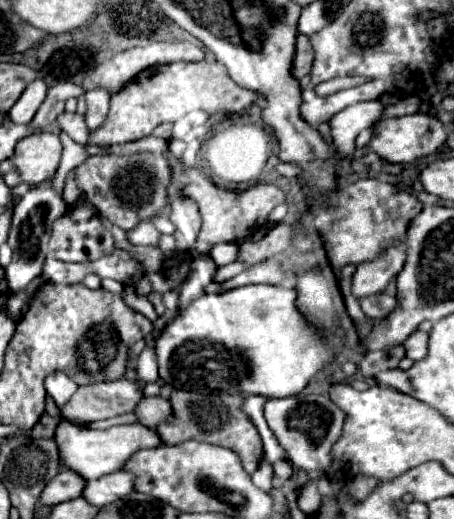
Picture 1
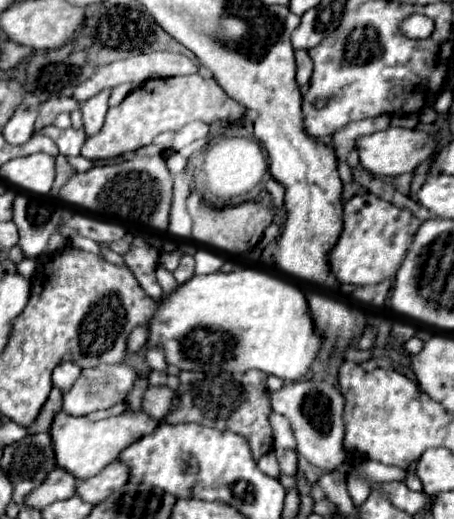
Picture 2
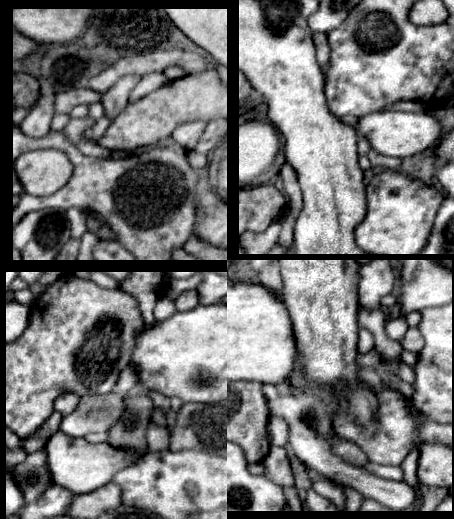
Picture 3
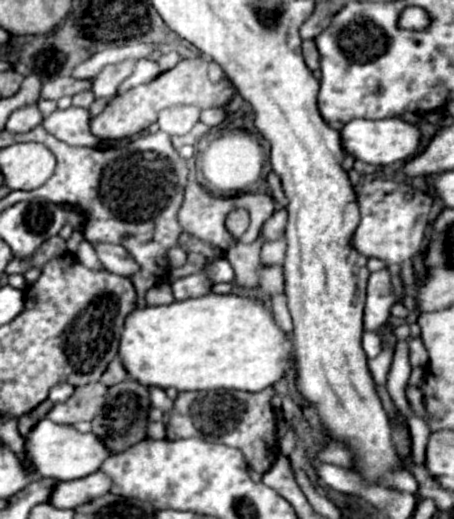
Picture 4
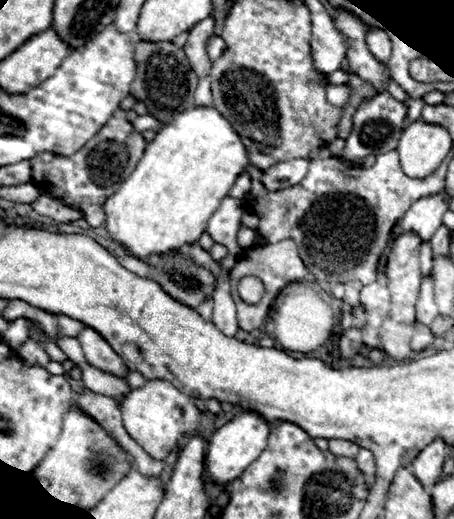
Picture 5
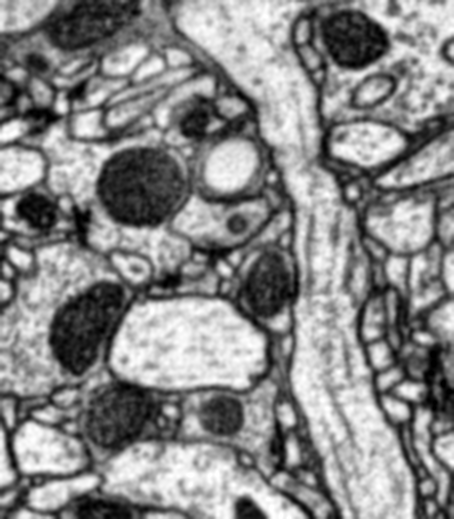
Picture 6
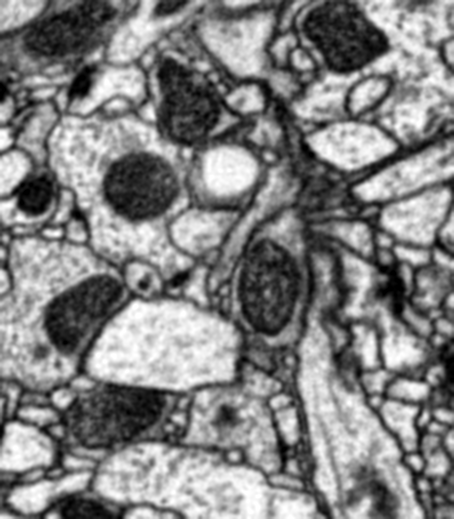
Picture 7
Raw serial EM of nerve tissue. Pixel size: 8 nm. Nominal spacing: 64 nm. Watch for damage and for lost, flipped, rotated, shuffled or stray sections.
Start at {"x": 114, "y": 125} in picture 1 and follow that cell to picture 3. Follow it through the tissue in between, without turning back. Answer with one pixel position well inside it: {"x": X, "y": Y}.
{"x": 197, "y": 97}

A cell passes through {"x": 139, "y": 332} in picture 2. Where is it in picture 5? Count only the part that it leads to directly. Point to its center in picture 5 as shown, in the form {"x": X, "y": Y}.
{"x": 202, "y": 95}

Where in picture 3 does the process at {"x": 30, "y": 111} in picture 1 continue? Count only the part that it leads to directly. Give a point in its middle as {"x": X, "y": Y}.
{"x": 38, "y": 124}

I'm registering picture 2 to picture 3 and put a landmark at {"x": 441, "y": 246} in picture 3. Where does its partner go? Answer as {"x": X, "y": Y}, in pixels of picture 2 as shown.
{"x": 423, "y": 270}

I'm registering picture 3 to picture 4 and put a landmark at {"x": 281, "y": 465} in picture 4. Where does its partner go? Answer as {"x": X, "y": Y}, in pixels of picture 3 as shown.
{"x": 278, "y": 456}

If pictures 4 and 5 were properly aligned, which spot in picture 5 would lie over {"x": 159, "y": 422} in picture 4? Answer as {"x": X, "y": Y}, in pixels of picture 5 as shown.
{"x": 136, "y": 109}

